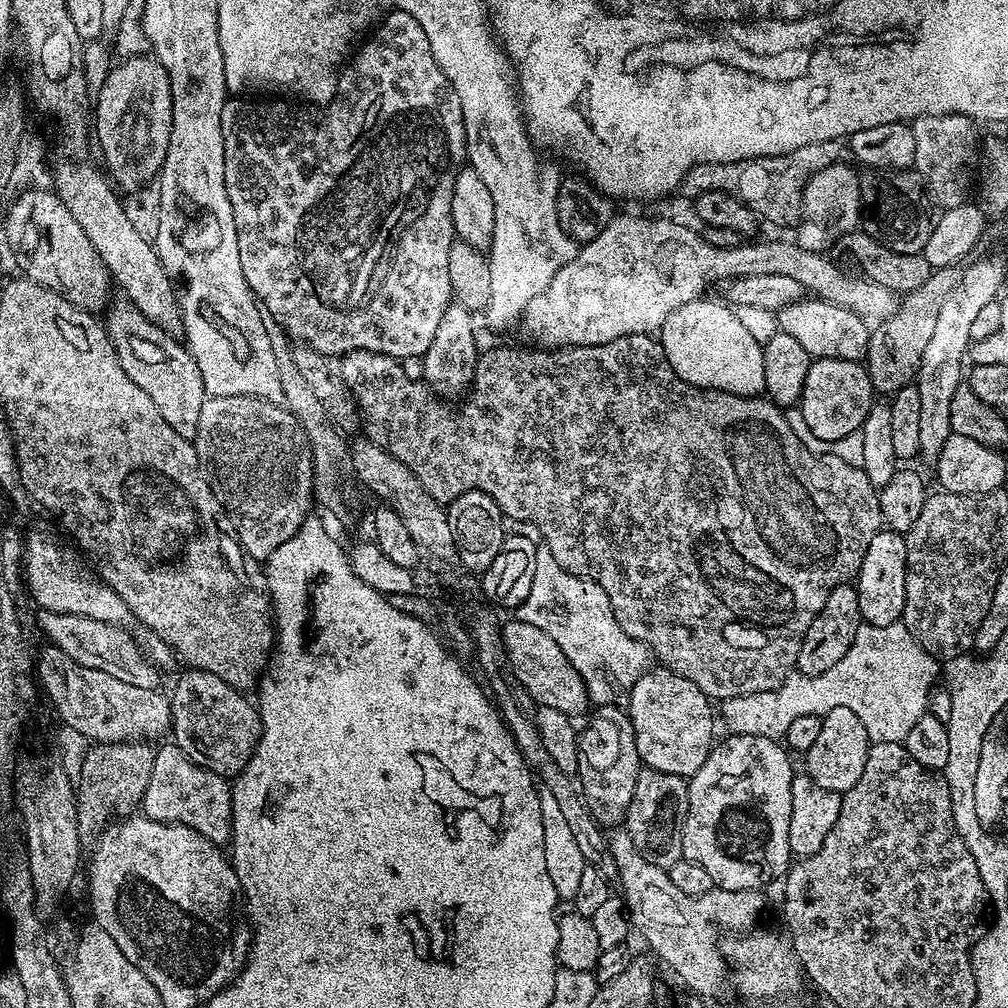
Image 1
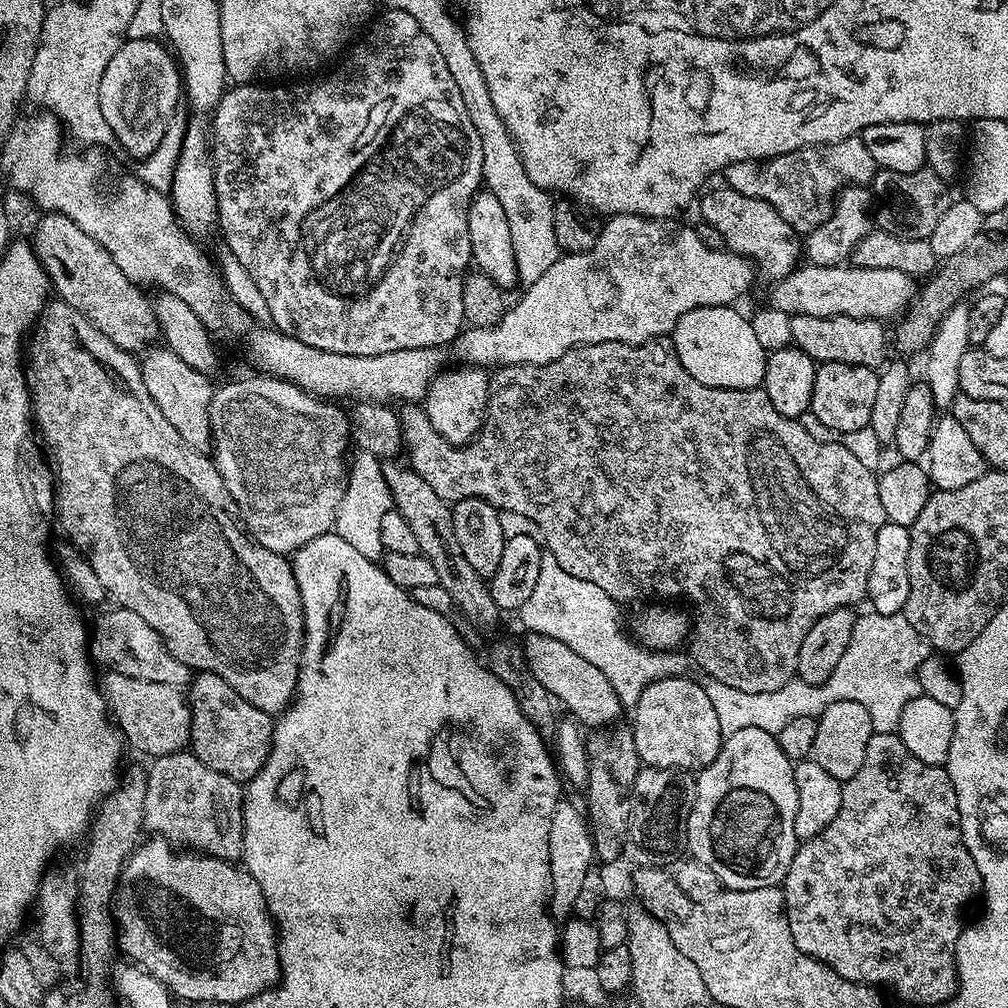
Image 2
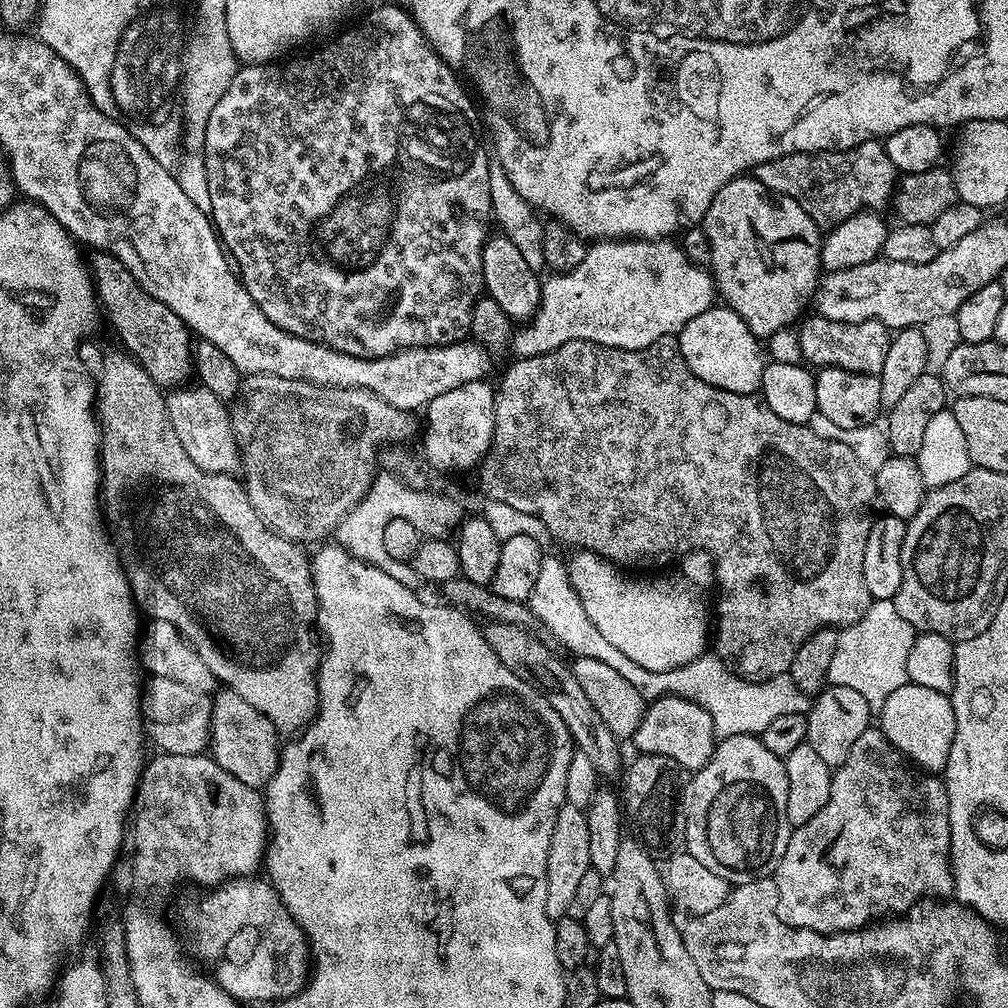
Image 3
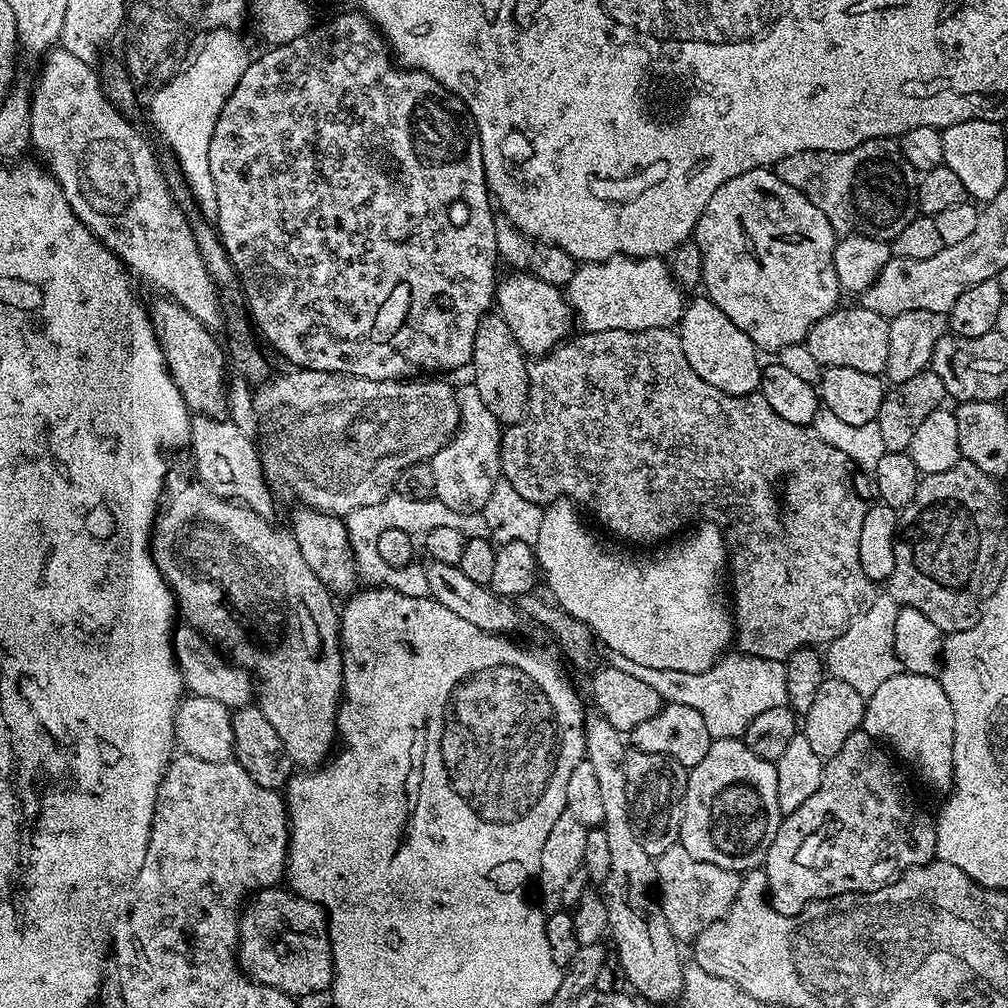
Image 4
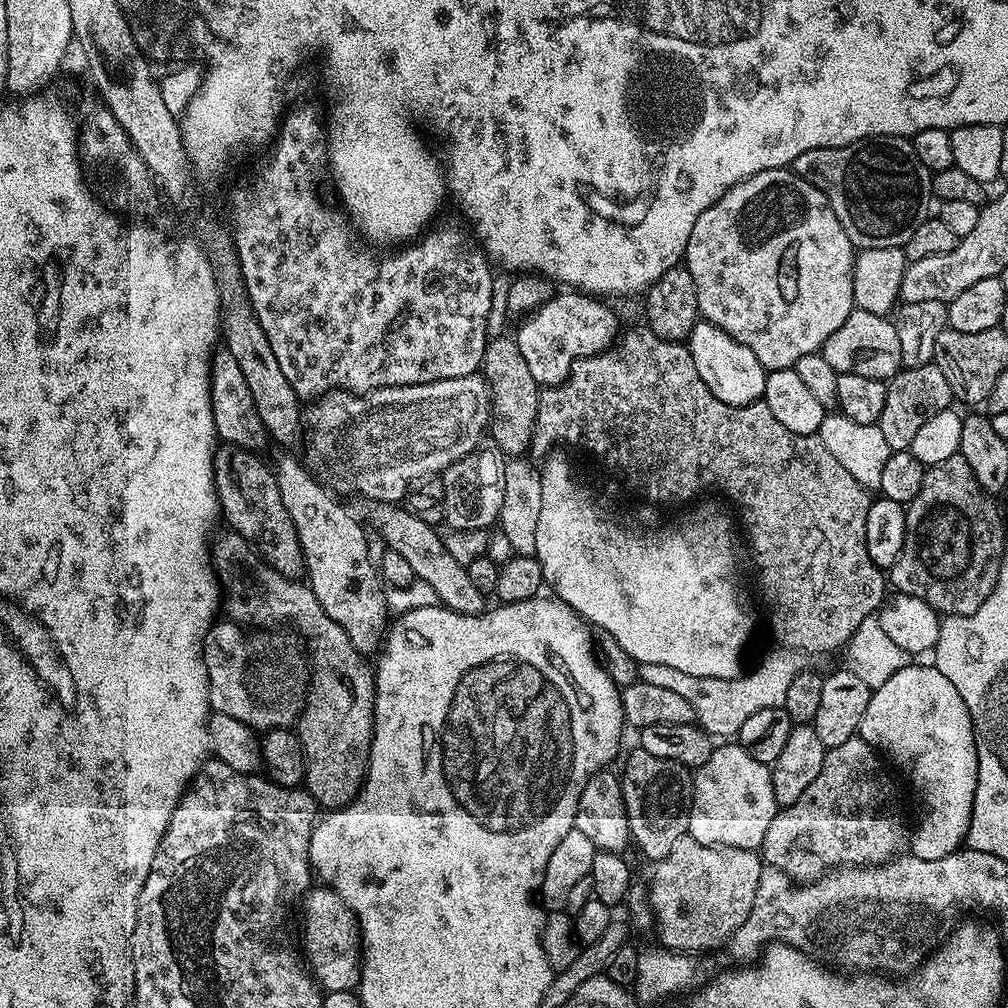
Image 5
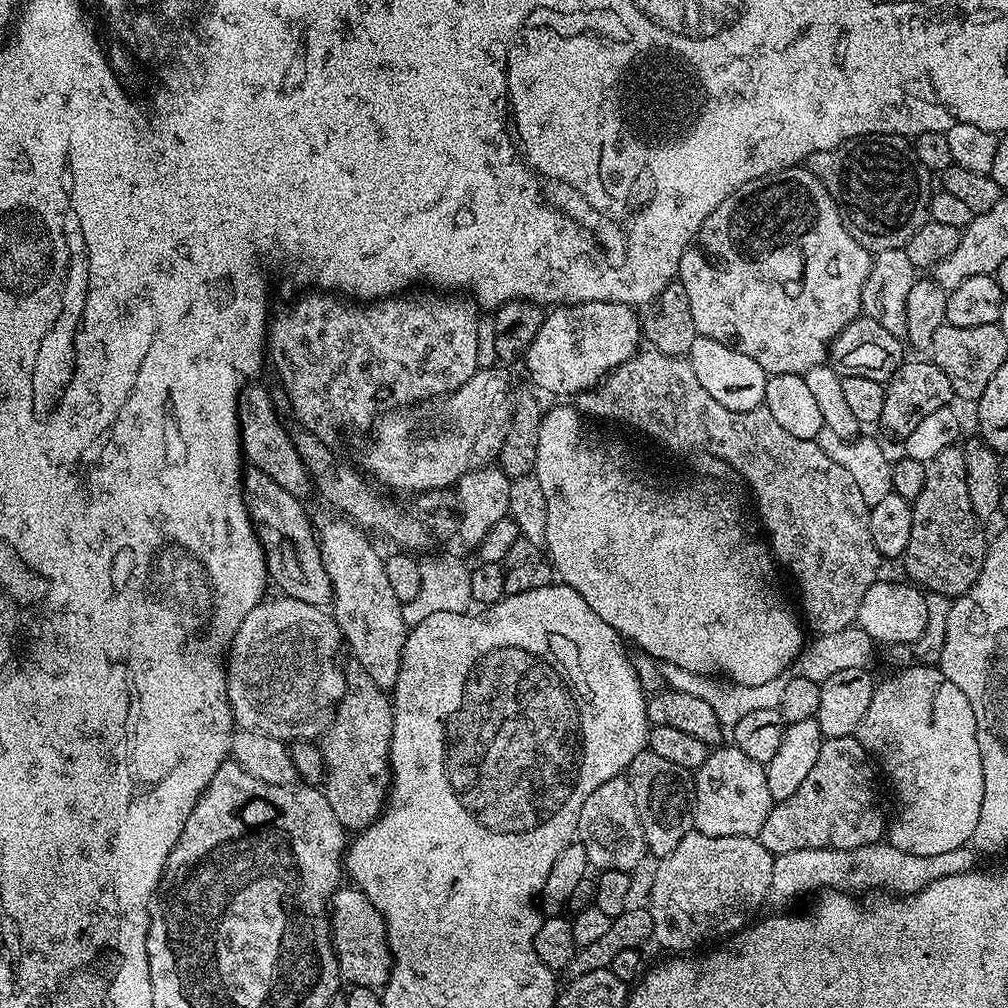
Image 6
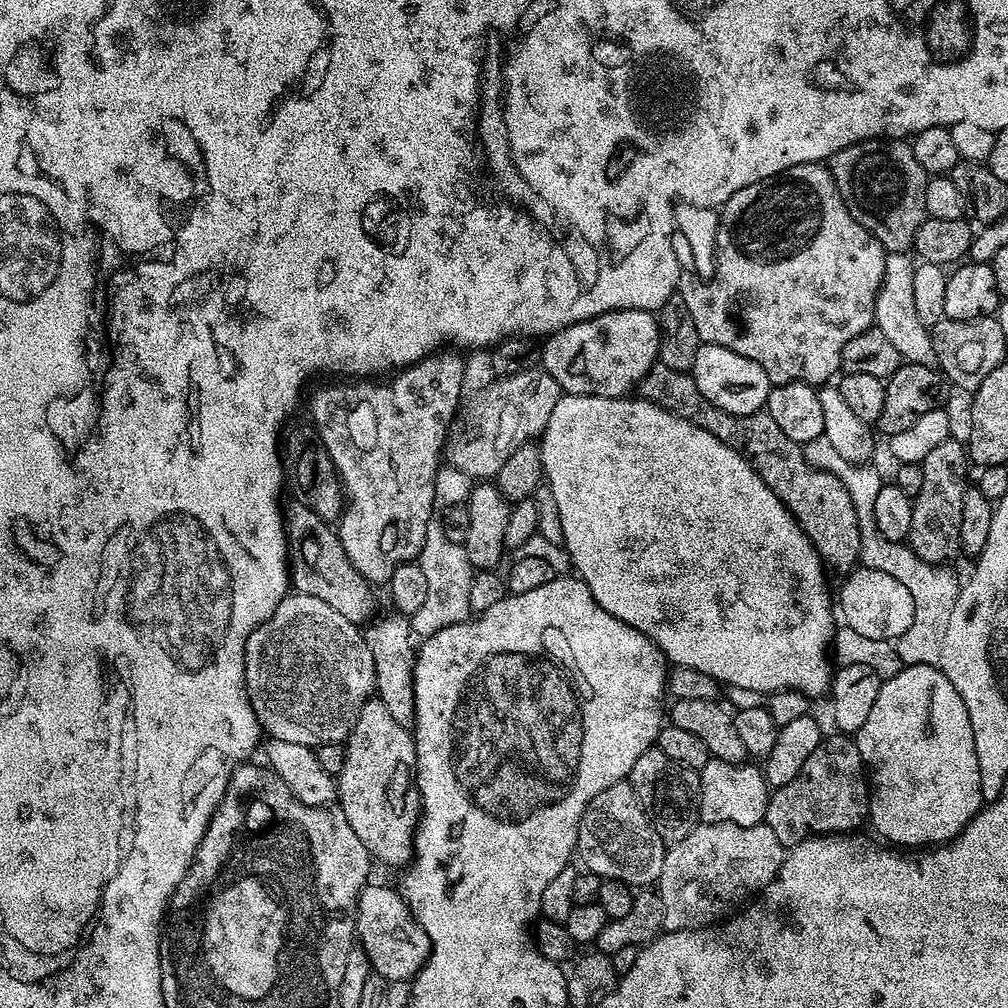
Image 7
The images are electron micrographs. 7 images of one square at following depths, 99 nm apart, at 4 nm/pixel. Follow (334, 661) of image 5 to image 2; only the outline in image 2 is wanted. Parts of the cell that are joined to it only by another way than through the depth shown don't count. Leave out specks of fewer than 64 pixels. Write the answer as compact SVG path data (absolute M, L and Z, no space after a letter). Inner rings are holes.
M56 298L45 307L30 347L26 352L26 379L28 391L32 398L34 424L38 429L39 439L46 449L46 456L52 459L50 471L54 477L56 493L55 515L58 524L64 527L66 535L80 552L85 552L86 563L94 570L98 582L102 582L105 593L116 599L115 603L126 610L134 610L146 626L154 626L162 638L162 642L190 670L196 672L213 672L223 678L250 702L250 706L258 706L258 710L269 714L280 714L287 709L296 695L296 683L300 677L300 658L304 655L304 607L298 590L298 582L292 573L292 566L287 555L266 550L256 543L251 535L242 527L241 521L228 511L233 511L232 498L226 490L226 482L222 482L222 474L218 474L211 455L194 450L174 426L158 410L158 402L150 398L150 390L142 382L140 365L137 357L124 352L102 330L98 330L78 310L74 310L63 300Z

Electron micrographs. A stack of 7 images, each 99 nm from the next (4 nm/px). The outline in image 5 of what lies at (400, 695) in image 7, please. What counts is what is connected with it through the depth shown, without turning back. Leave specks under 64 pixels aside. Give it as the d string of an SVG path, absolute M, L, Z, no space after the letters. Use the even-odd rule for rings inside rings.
M290 454L279 456L274 463L274 475L278 482L279 494L287 512L294 522L299 544L302 546L305 573L308 583L314 590L326 614L346 630L351 644L365 656L375 653L388 628L389 610L385 602L385 587L379 576L379 569L370 556L368 540L361 524L332 498L325 488Z

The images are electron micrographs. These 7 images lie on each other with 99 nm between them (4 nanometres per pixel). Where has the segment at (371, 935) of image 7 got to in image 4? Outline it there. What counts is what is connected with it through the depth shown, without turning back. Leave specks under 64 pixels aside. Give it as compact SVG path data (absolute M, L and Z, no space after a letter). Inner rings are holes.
M287 887L261 888L251 897L240 918L238 963L245 976L287 992L293 998L312 996L315 992L327 993L332 986L332 939L328 932L329 919L320 905L293 894Z

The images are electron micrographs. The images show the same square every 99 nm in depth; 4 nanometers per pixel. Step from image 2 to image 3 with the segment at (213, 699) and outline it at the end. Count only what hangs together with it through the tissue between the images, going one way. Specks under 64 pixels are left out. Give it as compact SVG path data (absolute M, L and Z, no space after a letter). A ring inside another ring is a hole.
M220 690L212 696L210 755L222 770L226 770L226 774L234 774L234 778L238 778L238 782L246 782L246 786L263 789L278 770L281 751L281 733L277 732L266 714L254 710L242 694Z

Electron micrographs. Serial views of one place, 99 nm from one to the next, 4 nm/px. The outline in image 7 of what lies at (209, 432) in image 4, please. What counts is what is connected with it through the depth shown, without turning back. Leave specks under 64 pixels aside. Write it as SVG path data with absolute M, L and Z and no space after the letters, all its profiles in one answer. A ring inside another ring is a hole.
M289 503L286 508L286 531L290 545L290 584L310 598L322 598L333 610L338 610L345 618L357 626L364 626L373 619L376 604L372 601L373 589L358 570L346 558L342 542L333 525L304 504ZM372 591L372 592L371 592Z

